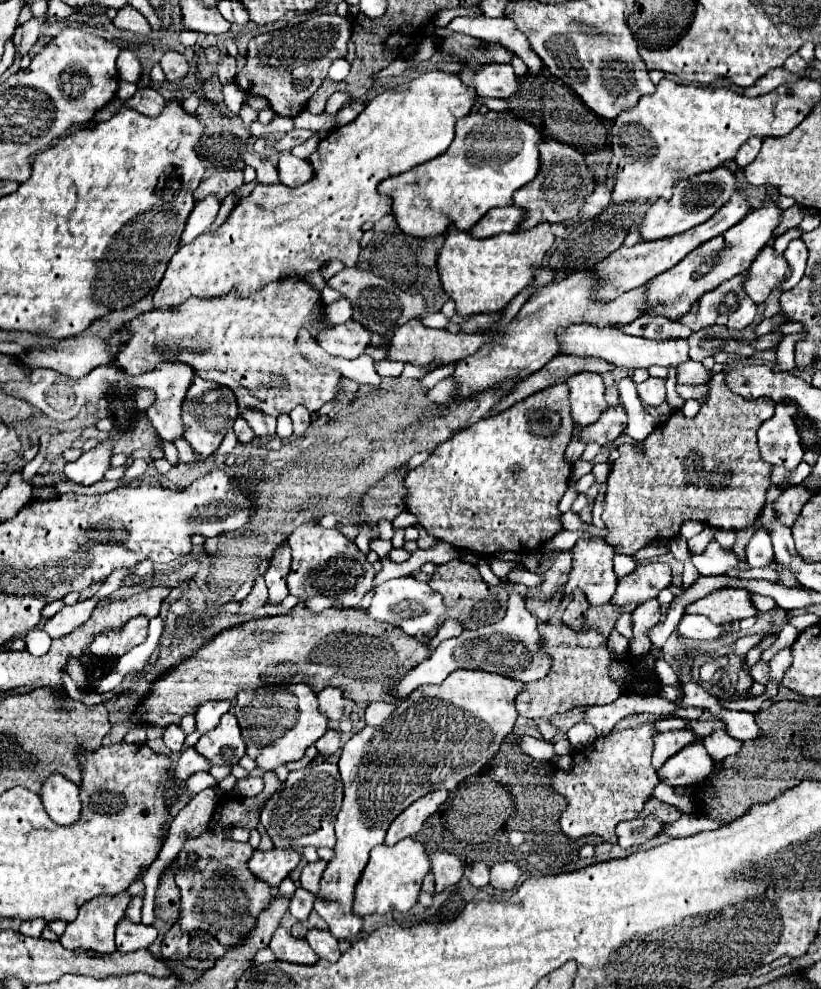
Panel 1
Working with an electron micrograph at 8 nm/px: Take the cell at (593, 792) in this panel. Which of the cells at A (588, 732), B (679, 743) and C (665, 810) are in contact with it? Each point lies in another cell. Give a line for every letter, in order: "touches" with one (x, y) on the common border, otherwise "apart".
A: touches (588, 744)
B: touches (652, 752)
C: touches (644, 806)

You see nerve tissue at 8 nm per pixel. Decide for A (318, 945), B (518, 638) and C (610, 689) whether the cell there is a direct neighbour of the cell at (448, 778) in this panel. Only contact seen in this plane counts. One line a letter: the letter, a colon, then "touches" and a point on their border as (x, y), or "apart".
A: touches (333, 935)
B: touches (466, 669)
C: touches (516, 698)

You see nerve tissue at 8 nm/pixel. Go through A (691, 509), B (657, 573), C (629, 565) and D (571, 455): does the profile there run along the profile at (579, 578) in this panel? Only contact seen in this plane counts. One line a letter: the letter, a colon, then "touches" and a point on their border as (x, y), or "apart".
A: touches (610, 544)
B: touches (615, 588)
C: touches (613, 564)
D: apart

